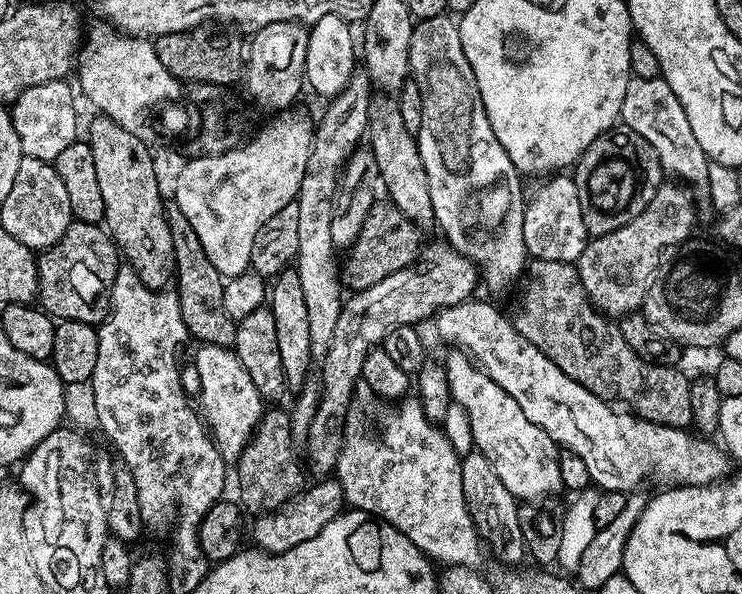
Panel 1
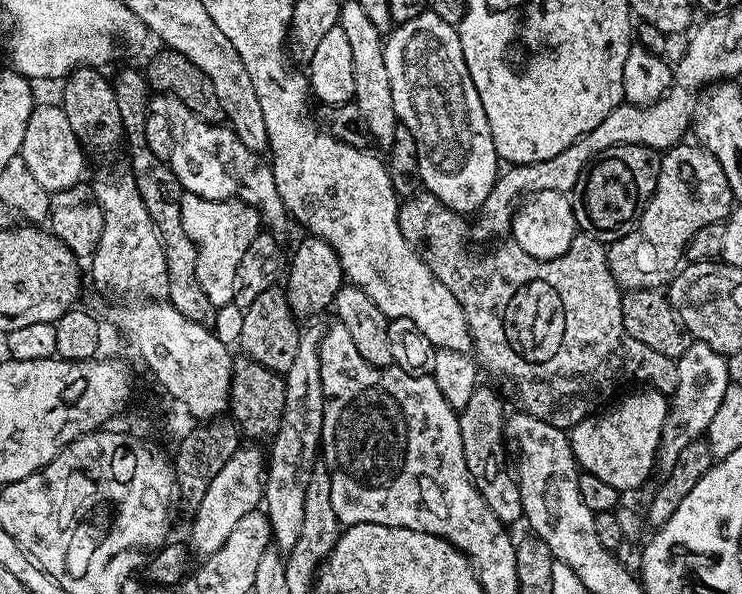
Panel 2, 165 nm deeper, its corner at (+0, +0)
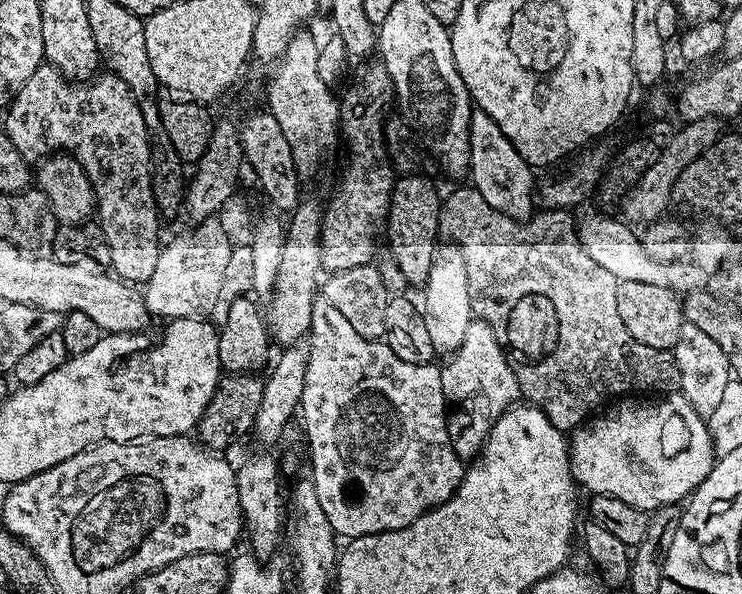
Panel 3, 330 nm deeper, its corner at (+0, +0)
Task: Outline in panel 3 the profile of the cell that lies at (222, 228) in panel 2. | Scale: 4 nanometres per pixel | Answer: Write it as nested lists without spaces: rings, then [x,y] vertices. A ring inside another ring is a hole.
[[[219,219],[201,220],[189,232],[184,232],[173,244],[165,243],[154,265],[154,274],[143,285],[142,295],[153,317],[164,316],[165,321],[182,318],[208,318],[218,300],[222,278],[229,263],[233,244],[223,233]]]

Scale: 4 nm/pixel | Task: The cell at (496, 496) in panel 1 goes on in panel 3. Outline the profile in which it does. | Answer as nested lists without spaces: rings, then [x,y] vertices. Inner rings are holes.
[[[473,319],[466,338],[462,338],[462,346],[447,360],[448,365],[440,368],[440,377],[447,404],[448,433],[454,450],[461,460],[468,462],[479,457],[496,419],[521,399],[520,387],[502,346],[498,346],[498,340],[484,320]]]

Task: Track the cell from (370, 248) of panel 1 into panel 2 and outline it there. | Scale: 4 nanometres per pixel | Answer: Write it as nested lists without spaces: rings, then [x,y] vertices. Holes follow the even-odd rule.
[[[426,190],[417,191],[400,205],[400,229],[406,242],[410,242],[434,278],[458,298],[466,314],[479,363],[500,376],[509,376],[516,383],[520,400],[524,403],[521,404],[523,411],[555,428],[571,430],[575,424],[607,405],[617,395],[616,387],[627,380],[644,380],[640,382],[657,392],[675,392],[678,386],[676,361],[666,358],[666,354],[658,354],[658,350],[650,350],[650,346],[642,346],[642,342],[630,338],[624,328],[620,301],[622,289],[610,274],[608,250],[601,241],[577,234],[566,254],[553,260],[534,258],[515,242],[494,249],[492,256],[475,256],[468,249],[470,228],[468,224],[464,225],[464,220],[461,213],[448,209],[437,196]]]

